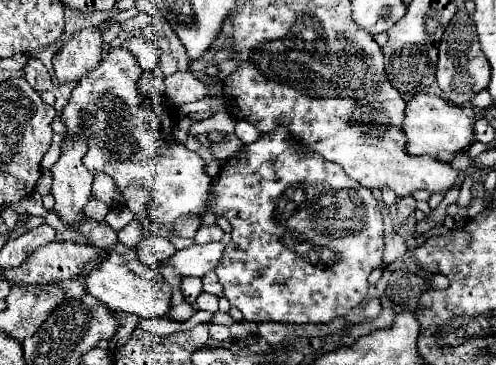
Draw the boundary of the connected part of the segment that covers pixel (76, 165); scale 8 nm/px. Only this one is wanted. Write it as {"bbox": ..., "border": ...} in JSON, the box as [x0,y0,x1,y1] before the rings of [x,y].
{"bbox":[52,136,94,228],"border":[[[76,136],[76,138],[66,138],[62,142],[62,156],[60,160],[52,166],[52,176],[54,176],[54,182],[52,182],[52,196],[56,200],[54,204],[54,212],[60,216],[60,220],[66,224],[66,226],[72,226],[76,228],[82,220],[86,220],[86,214],[84,214],[84,206],[88,204],[90,200],[90,194],[92,194],[92,180],[94,176],[88,172],[88,168],[82,164],[82,156],[86,154],[86,136]]]}

